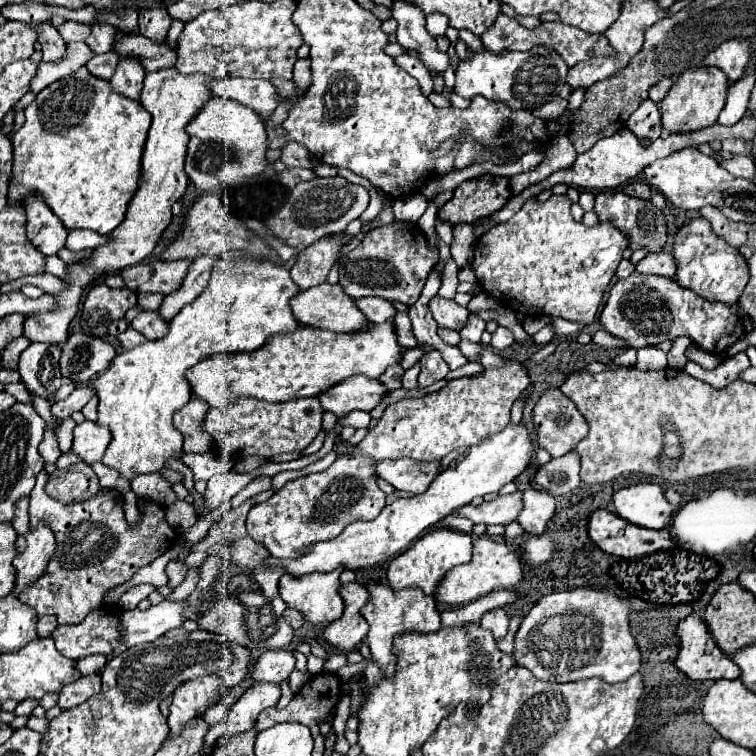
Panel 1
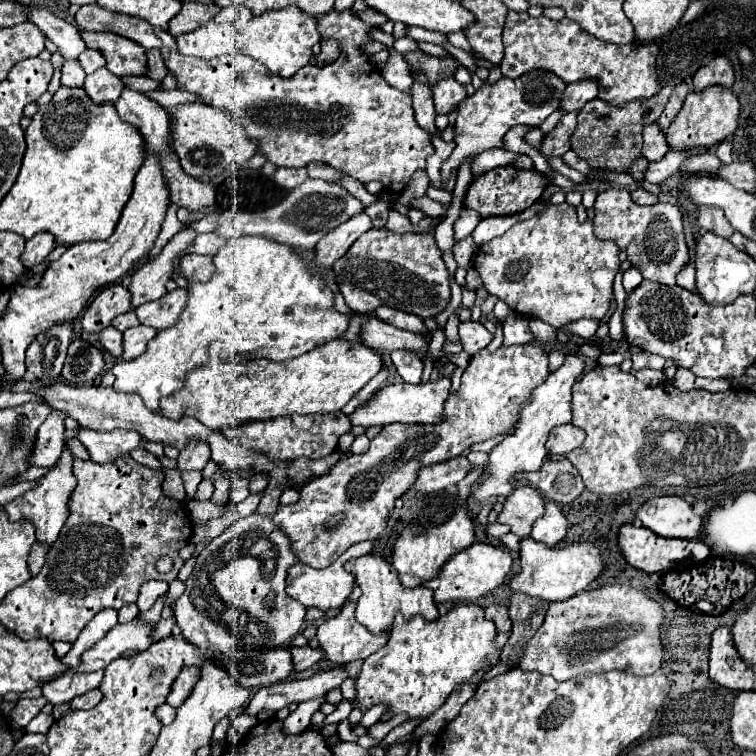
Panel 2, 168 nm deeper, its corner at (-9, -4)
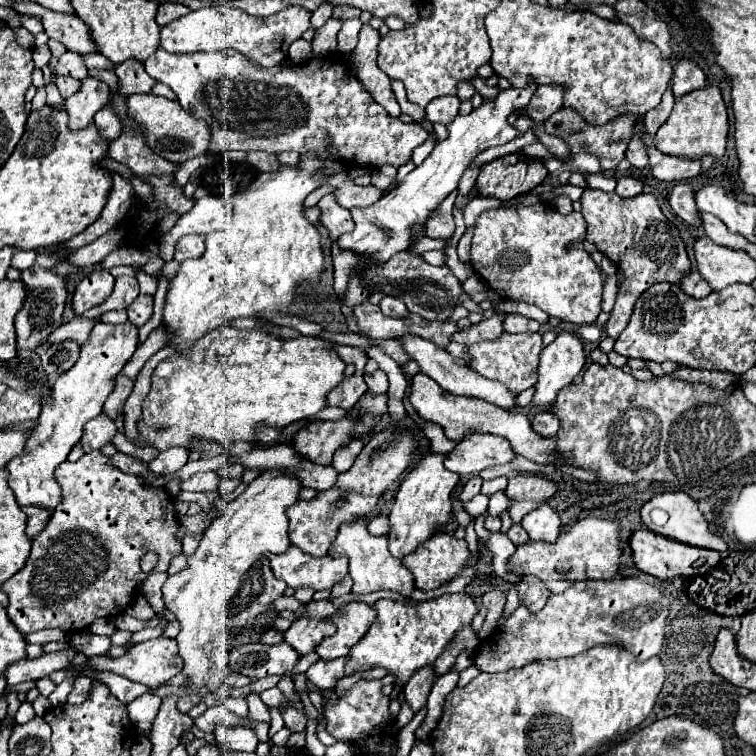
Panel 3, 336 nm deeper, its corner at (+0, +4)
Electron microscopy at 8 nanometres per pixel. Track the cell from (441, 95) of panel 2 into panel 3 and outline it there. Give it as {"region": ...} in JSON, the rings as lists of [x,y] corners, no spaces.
{"region":[[[439,96],[425,106],[425,116],[429,122],[447,124],[451,122],[451,118],[455,118],[455,114],[459,114],[459,106],[461,106],[459,96]]]}

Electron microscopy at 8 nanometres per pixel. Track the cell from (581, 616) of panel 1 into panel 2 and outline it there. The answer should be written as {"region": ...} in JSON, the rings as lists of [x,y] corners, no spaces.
{"region":[[[612,584],[586,590],[550,604],[544,624],[526,642],[518,668],[550,674],[558,682],[608,670],[630,670],[636,676],[648,676],[654,674],[664,660],[660,642],[662,622],[662,606],[638,588]]]}

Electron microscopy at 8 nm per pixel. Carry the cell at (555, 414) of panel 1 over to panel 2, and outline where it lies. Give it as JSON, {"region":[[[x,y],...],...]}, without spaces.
{"region":[[[562,424],[550,432],[546,448],[550,454],[568,454],[582,442],[584,442],[584,430],[578,430],[572,424]]]}

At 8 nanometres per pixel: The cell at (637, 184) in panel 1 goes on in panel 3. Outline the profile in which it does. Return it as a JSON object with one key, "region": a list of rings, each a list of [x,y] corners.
{"region":[[[627,176],[627,178],[619,178],[617,182],[617,188],[615,188],[617,194],[625,196],[625,198],[631,198],[631,196],[637,196],[643,192],[643,182],[633,178],[633,176]]]}

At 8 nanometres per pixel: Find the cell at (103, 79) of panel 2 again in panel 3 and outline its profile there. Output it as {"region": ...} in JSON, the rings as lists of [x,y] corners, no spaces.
{"region":[[[87,76],[85,80],[81,80],[79,92],[65,100],[71,130],[91,124],[95,112],[107,104],[109,96],[111,96],[111,88],[105,82],[101,82],[93,76]]]}

